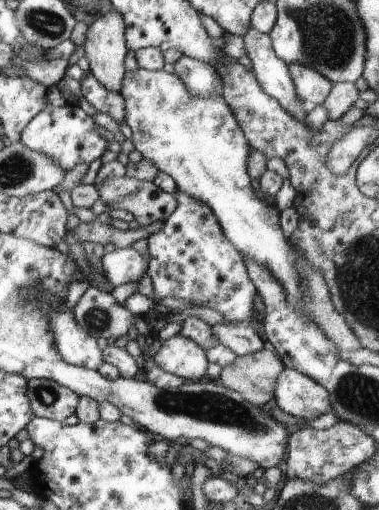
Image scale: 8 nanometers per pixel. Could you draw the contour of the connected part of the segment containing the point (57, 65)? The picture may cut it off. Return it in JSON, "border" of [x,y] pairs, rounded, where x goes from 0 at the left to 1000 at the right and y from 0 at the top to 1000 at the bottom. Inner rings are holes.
{"border":[[[174,114],[106,120],[47,118],[45,125],[74,153],[100,157],[124,173],[177,153],[174,133],[182,127]]]}

